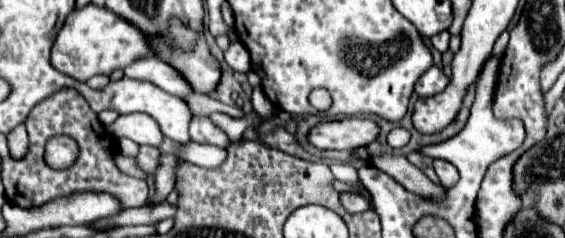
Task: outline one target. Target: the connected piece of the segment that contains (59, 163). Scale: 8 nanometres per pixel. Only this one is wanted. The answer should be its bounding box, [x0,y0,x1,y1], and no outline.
[44,137,78,169]

